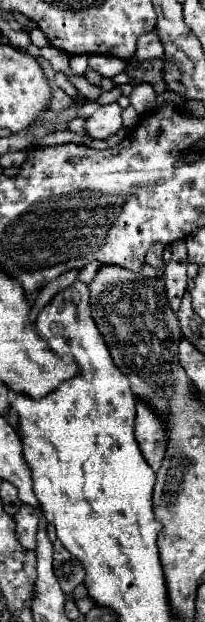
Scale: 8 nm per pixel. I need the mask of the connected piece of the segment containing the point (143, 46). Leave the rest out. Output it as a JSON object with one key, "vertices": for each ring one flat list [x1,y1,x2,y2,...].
{"vertices":[[156,31,142,35,140,41,138,41,138,49,134,53,136,61,154,59,154,57,164,57,164,45,162,45,162,41,160,41]]}

